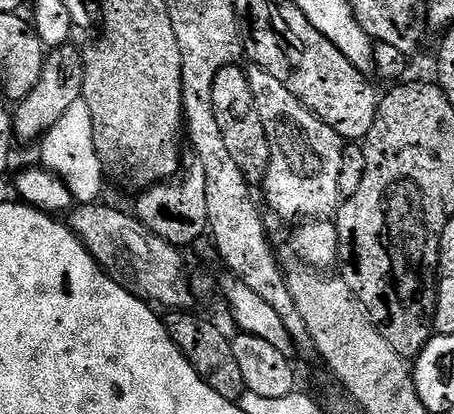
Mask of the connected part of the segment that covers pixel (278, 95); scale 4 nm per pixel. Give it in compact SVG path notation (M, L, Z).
M252 66L247 69L250 91L254 94L254 106L258 106L258 118L266 126L266 138L270 142L270 166L262 181L263 203L284 220L307 222L335 217L342 203L338 190L338 173L346 155L345 141L326 122L322 122L274 74Z

